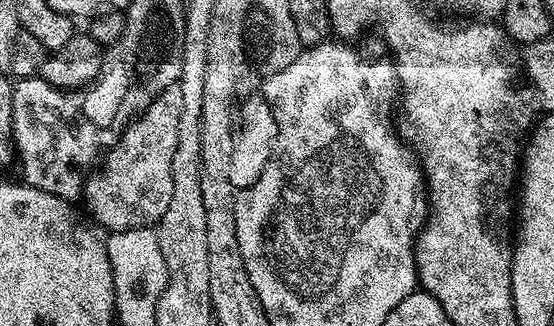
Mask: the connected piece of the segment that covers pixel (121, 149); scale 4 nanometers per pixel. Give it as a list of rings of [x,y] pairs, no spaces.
[[[177,81],[167,86],[151,106],[147,106],[147,110],[143,110],[136,120],[132,120],[117,145],[104,153],[103,163],[100,165],[101,172],[94,171],[86,179],[83,189],[84,207],[88,215],[102,228],[109,232],[126,232],[132,228],[160,225],[163,213],[167,211],[167,205],[171,202],[171,162],[175,159],[175,141],[179,139],[181,114],[183,90],[180,81]]]

